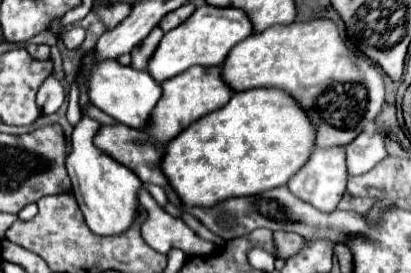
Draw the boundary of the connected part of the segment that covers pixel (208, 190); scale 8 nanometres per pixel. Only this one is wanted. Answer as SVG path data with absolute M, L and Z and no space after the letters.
M257 87L235 93L225 107L201 117L171 139L161 165L185 205L211 207L229 197L257 195L287 185L307 163L315 135L317 125L295 97L277 87Z

